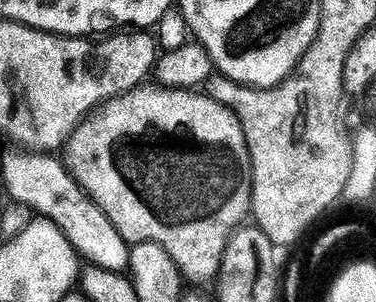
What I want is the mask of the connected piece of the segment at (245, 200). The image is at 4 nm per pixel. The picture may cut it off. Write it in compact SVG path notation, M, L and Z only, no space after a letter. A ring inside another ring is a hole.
M141 84L135 90L128 90L104 105L96 107L78 129L68 137L68 145L62 151L62 161L73 180L92 199L94 205L109 217L110 223L124 237L128 244L153 242L164 248L183 277L196 286L207 282L215 283L221 277L221 266L229 242L233 241L236 229L252 212L252 190L238 194L224 212L216 212L210 222L166 228L152 216L152 194L136 192L130 180L124 178L126 164L122 162L124 142L132 142L138 132L148 124L158 126L186 126L202 138L224 140L230 130L242 128L235 110L209 98L207 93L192 90L173 90L159 84Z

